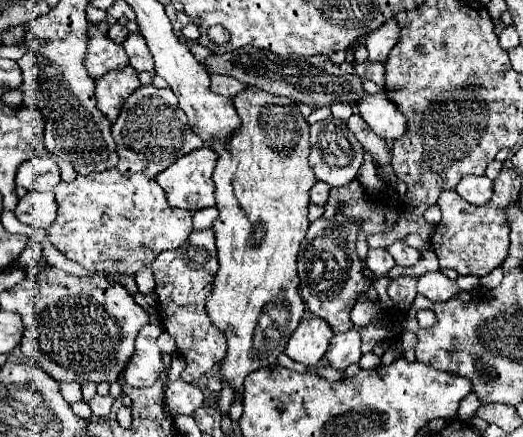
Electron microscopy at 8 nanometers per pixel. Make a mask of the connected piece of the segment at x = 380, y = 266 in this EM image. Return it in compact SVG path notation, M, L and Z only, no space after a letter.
M370 248L366 256L366 266L376 278L384 278L394 268L394 258L384 248Z

